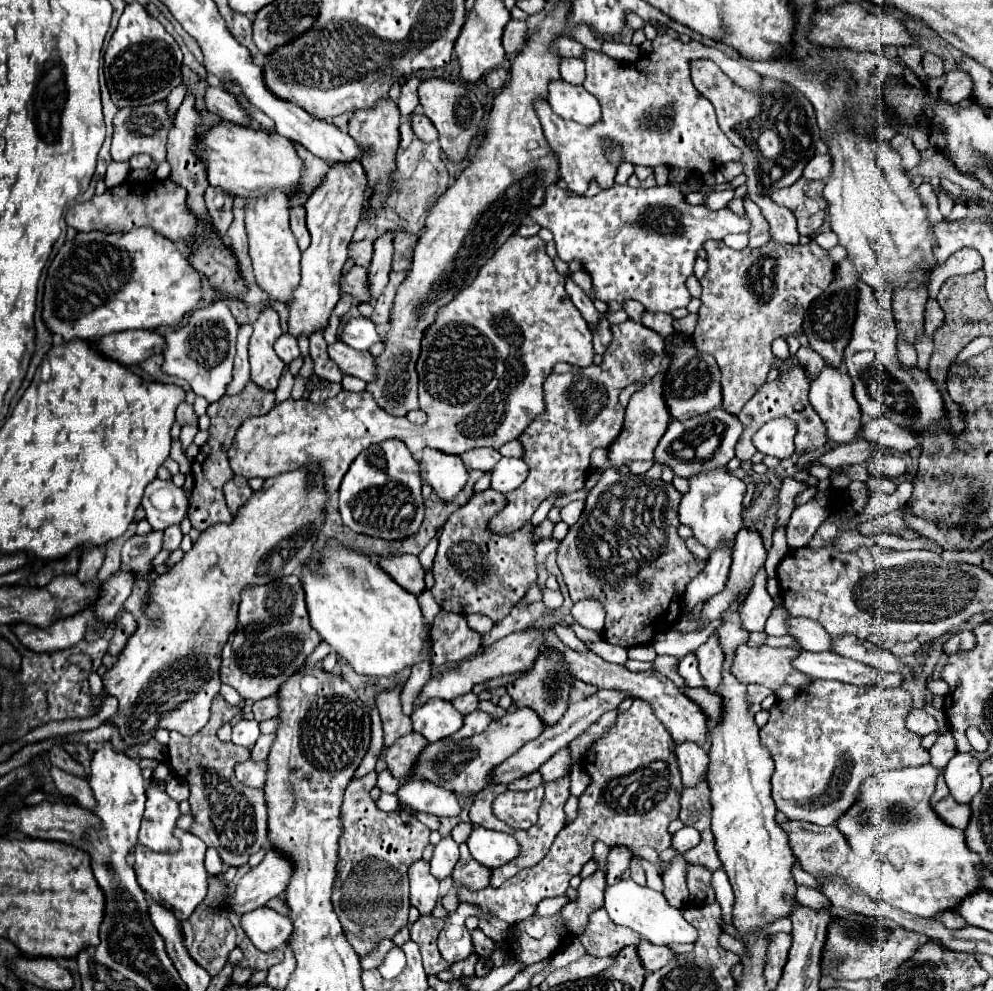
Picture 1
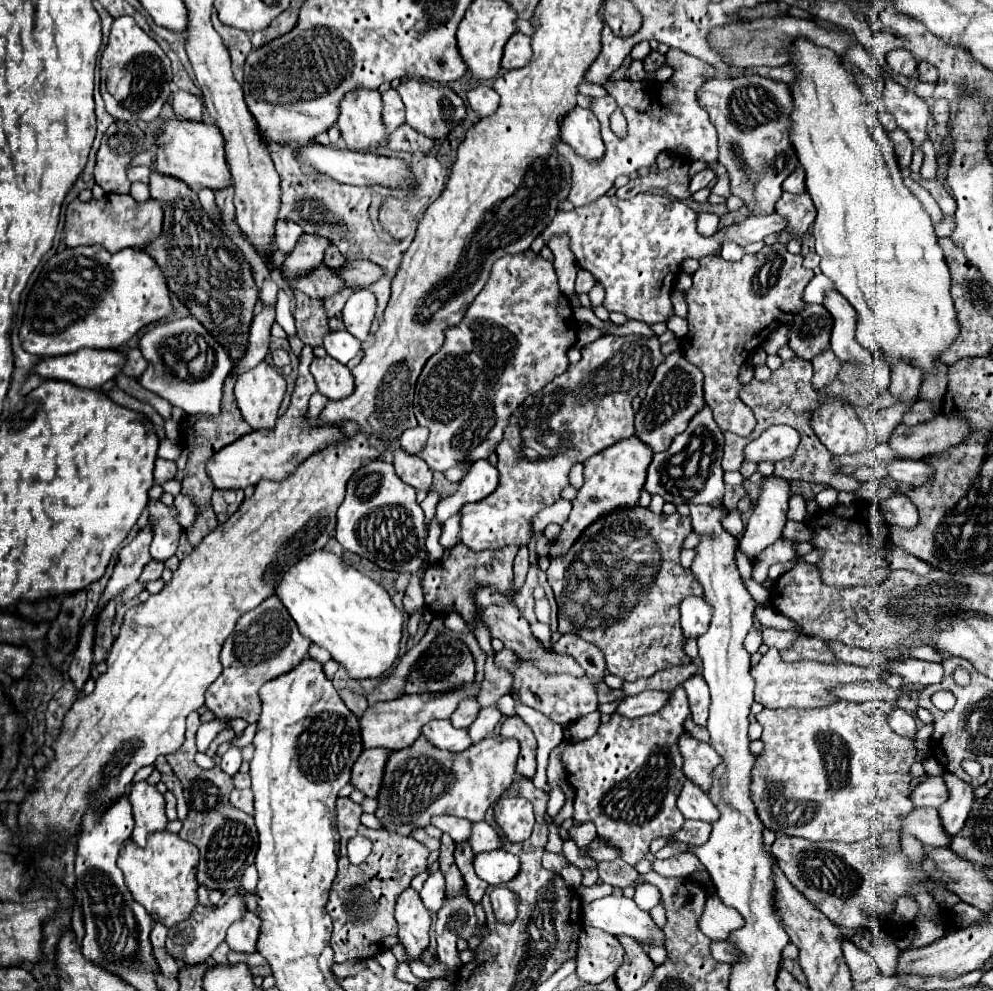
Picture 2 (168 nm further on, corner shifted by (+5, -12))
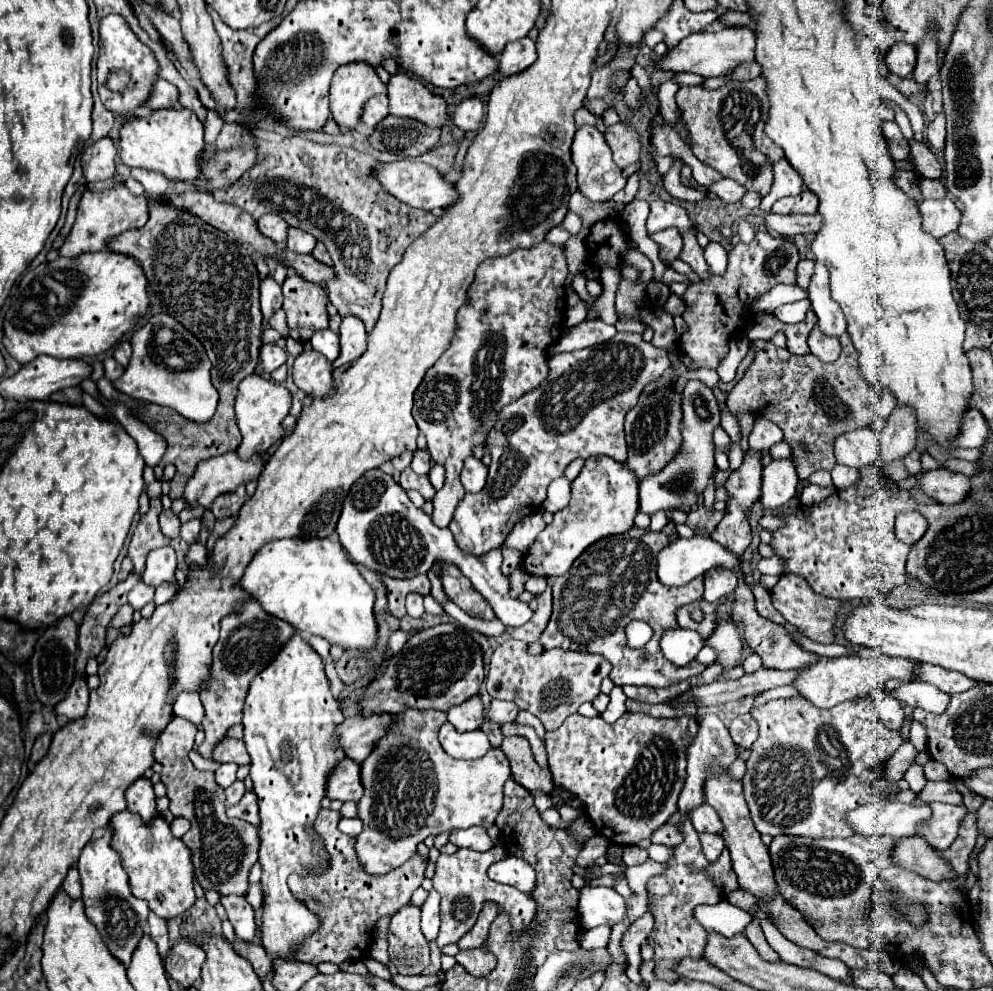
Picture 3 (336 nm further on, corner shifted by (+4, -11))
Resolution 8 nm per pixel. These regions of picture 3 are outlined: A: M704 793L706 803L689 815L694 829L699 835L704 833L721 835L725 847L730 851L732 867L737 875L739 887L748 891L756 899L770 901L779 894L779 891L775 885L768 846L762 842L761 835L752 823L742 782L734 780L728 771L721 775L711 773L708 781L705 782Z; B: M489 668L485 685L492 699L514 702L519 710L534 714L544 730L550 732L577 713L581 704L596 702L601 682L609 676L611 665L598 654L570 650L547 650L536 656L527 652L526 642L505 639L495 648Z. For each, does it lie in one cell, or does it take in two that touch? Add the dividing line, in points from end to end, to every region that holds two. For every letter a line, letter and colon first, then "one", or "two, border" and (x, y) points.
A: two, border (706, 803), (716, 812), (721, 821), (723, 826), (721, 834)
B: one

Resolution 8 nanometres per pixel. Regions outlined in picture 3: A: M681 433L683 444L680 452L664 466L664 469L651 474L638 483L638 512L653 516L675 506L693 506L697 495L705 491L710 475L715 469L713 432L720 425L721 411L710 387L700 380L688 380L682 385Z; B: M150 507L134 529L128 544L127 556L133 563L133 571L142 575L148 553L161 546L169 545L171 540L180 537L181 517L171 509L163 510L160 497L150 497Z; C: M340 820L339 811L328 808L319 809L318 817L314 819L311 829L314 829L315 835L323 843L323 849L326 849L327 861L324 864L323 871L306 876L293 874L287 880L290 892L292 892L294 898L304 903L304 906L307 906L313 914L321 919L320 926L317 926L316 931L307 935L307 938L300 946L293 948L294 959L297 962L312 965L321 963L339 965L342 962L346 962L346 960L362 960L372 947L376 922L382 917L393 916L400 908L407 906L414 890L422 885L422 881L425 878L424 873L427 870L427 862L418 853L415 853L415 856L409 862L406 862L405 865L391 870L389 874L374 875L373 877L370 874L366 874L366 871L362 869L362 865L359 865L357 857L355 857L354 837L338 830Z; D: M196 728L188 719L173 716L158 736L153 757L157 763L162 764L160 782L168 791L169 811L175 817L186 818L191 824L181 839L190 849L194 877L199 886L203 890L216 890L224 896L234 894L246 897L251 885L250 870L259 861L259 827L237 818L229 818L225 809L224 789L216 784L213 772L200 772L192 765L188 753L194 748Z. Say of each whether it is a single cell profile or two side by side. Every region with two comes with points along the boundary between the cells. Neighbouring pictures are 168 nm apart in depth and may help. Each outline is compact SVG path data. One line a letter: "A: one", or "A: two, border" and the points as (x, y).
A: one
B: two, border (163, 510), (158, 515), (159, 530), (170, 541)
C: one
D: one

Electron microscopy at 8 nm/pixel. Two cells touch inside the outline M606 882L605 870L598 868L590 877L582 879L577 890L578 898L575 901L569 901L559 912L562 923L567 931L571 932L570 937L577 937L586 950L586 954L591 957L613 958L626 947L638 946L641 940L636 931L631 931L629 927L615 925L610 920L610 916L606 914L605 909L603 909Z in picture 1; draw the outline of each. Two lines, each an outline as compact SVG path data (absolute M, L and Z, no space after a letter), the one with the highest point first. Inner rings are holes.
M598 868L590 877L582 879L578 887L578 898L575 901L569 901L559 912L562 923L564 923L567 931L571 932L570 937L577 937L579 933L586 927L591 912L603 908L603 899L606 889L606 872Z
M603 908L591 912L586 927L577 938L586 954L598 958L613 958L626 947L638 946L641 940L636 931L615 925Z

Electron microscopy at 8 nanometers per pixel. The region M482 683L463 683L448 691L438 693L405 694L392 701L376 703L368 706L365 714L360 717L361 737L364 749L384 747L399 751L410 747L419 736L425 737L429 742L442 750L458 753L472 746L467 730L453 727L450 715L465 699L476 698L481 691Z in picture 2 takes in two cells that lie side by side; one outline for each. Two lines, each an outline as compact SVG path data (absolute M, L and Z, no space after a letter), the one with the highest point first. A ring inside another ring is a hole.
M463 683L448 691L438 693L405 694L392 701L376 703L368 706L365 714L360 717L361 737L364 749L384 747L399 751L410 747L420 736L421 728L434 720L450 720L450 715L465 699L476 698L481 691L482 683Z
M434 720L421 728L420 736L442 750L458 753L472 746L467 730L453 727L450 720Z

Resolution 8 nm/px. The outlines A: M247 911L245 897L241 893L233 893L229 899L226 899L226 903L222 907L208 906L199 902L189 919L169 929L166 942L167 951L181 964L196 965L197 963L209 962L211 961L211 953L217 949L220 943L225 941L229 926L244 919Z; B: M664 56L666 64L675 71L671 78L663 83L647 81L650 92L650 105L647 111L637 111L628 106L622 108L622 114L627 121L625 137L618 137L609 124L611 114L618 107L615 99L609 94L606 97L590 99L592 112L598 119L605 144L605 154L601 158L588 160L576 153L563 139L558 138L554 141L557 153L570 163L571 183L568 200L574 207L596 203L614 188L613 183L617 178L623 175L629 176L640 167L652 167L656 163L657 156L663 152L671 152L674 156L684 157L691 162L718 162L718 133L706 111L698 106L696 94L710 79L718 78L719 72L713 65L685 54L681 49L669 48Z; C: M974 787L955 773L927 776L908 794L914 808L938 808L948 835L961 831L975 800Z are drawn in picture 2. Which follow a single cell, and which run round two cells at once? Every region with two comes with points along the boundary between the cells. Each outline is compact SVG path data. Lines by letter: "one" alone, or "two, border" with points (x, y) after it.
A: one
B: one
C: two, border (942, 776), (948, 796), (937, 807)

